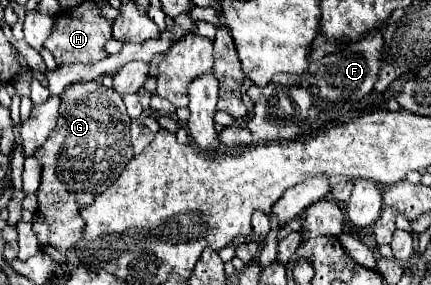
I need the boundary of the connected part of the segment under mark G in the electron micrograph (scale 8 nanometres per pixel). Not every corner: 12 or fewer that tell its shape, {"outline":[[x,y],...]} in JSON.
{"outline":[[61,93],[41,163],[33,231],[63,263],[79,209],[133,159],[121,95]]}

